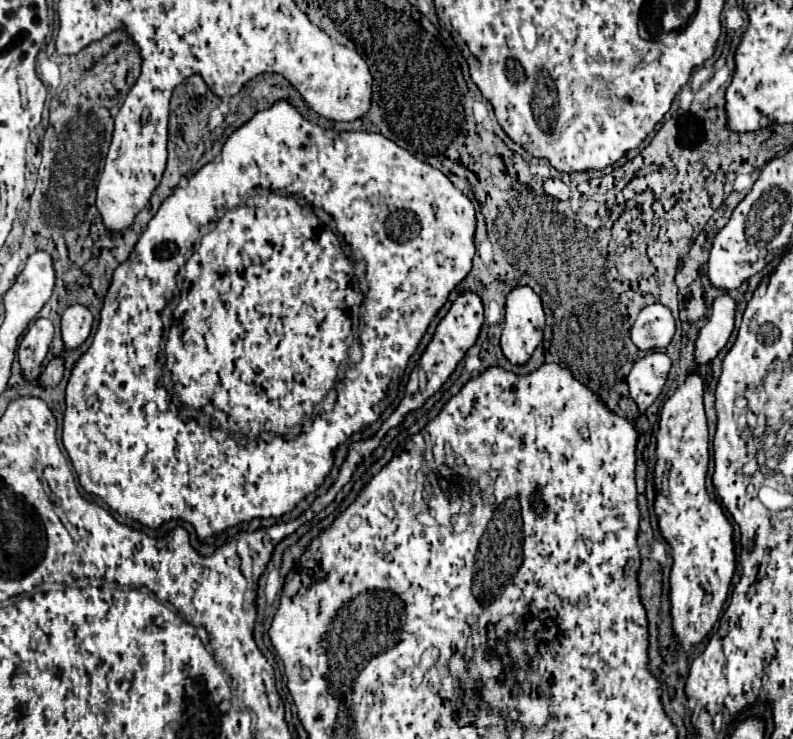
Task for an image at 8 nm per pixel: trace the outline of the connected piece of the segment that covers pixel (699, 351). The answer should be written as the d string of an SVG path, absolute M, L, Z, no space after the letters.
M728 294L714 300L712 316L700 328L700 334L694 342L696 368L712 362L730 340L732 330L734 330L734 310L736 310L736 302Z

